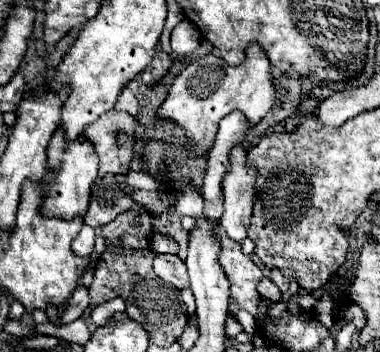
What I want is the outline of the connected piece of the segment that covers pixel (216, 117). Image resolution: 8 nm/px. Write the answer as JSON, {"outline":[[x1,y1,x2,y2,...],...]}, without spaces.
{"outline":[[251,44,247,48,247,58,241,66,227,66,223,58,215,54,207,54,201,60,189,64,173,82,167,100,157,110,157,118,169,120,179,124,185,130,185,136,189,138,189,150,187,154,205,156,215,140,219,120,227,116,233,110,239,110,245,114,249,126,255,126,273,106,275,102,275,88,273,88,273,74,271,64,261,52,257,44]]}

